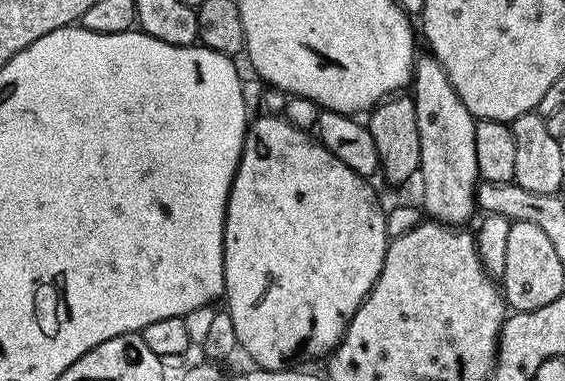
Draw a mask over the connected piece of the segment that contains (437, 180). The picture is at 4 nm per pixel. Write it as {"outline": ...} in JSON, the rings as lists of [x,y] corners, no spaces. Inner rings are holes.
{"outline":[[[429,52],[423,53],[413,63],[411,97],[415,104],[415,116],[419,116],[419,148],[421,149],[421,198],[425,201],[423,210],[432,221],[446,224],[465,224],[477,210],[477,165],[475,164],[475,128],[477,122],[473,113],[459,100],[459,92],[447,80],[443,64]]]}

